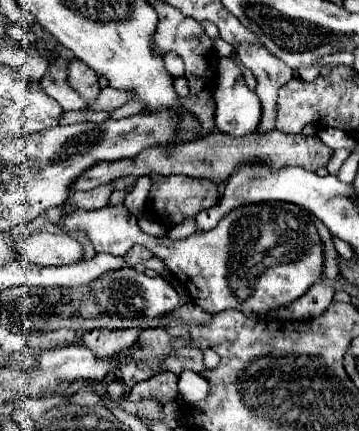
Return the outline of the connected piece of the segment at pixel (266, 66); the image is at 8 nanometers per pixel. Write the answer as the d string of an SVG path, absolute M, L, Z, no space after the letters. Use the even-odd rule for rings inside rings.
M244 45L238 51L238 59L244 63L244 67L248 67L256 81L256 95L262 101L262 121L258 131L268 131L274 127L274 115L276 115L276 93L278 89L288 83L294 77L294 71L288 69L286 63L282 63L280 59L272 57L264 47L252 47L252 45Z

